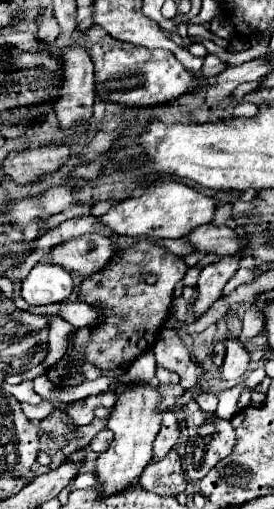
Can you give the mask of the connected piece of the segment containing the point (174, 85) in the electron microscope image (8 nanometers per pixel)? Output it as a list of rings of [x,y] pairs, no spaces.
[[[92,25],[90,29],[82,31],[80,45],[86,49],[86,53],[94,63],[96,93],[104,103],[118,103],[126,107],[164,105],[198,85],[196,77],[192,77],[184,69],[184,65],[174,57],[174,53],[166,49],[150,51],[144,47],[134,47],[130,43],[112,39],[98,25]]]

